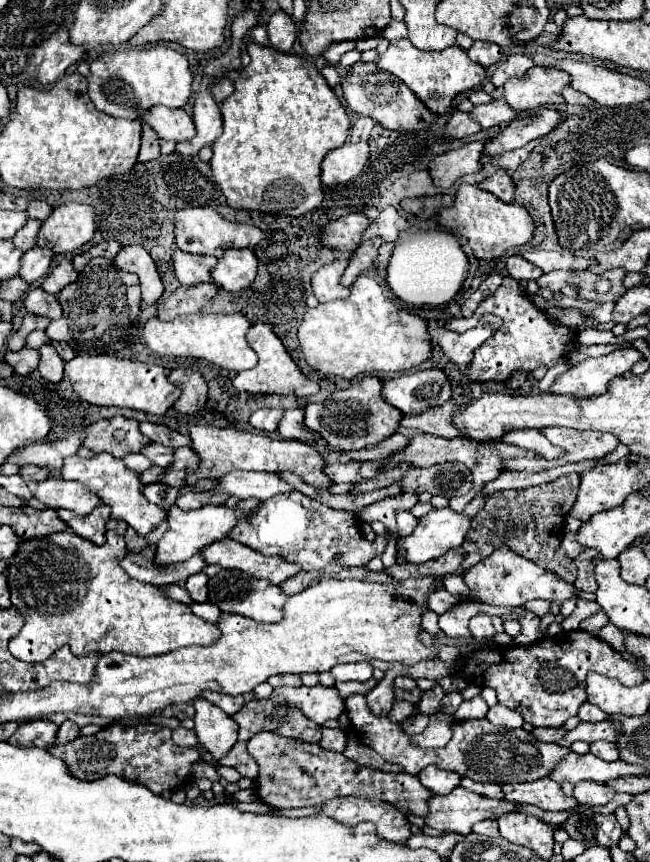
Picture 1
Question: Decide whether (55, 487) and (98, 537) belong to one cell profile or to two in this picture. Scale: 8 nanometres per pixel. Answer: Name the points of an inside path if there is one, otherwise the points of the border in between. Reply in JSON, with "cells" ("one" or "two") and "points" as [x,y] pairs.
{"cells":"two","points":[[58,511],[60,509],[67,509],[70,510],[72,513],[78,514],[79,516],[86,516],[87,514],[90,514],[100,503]]}

